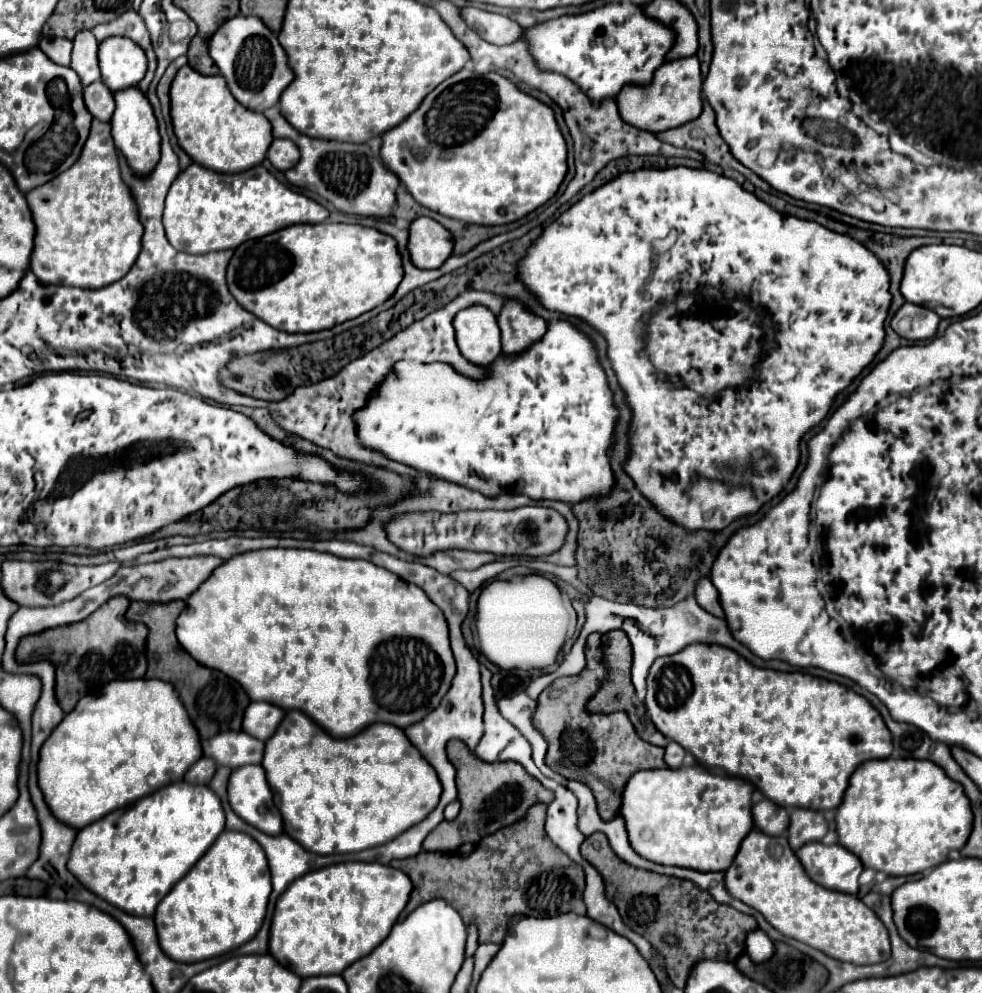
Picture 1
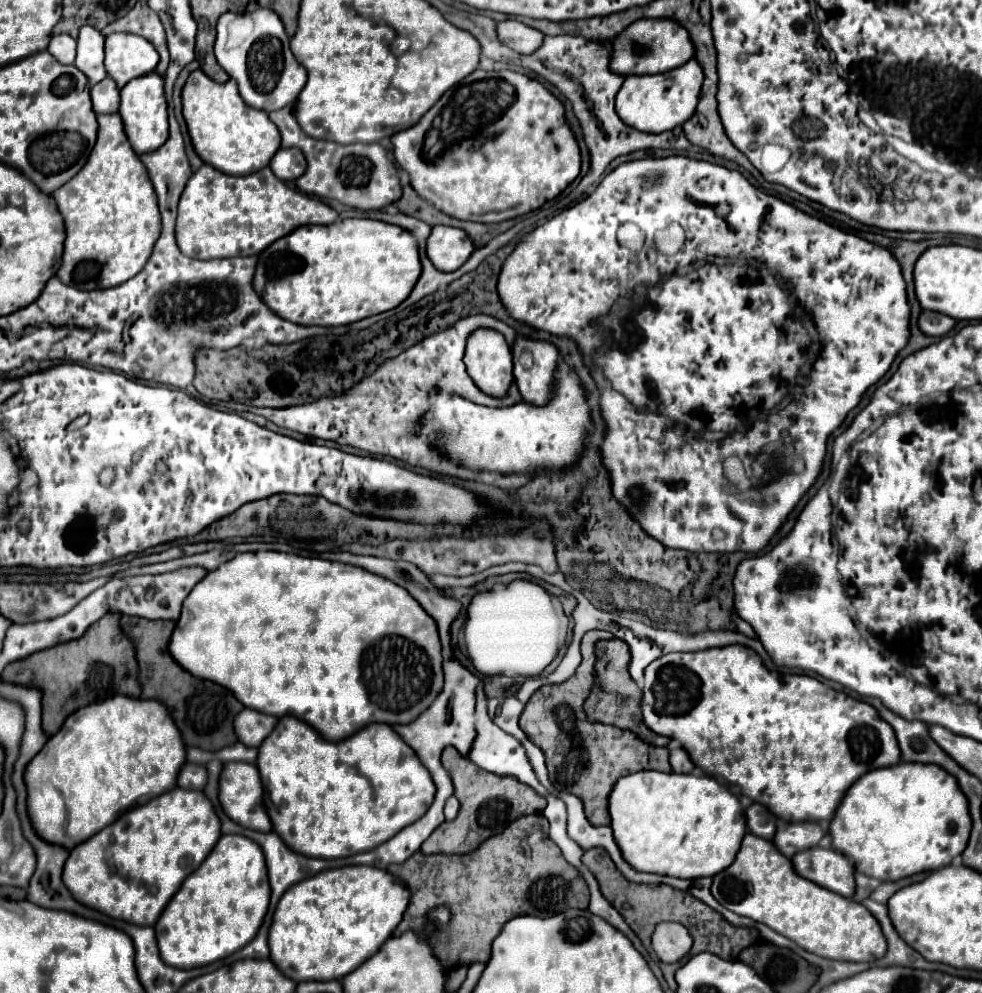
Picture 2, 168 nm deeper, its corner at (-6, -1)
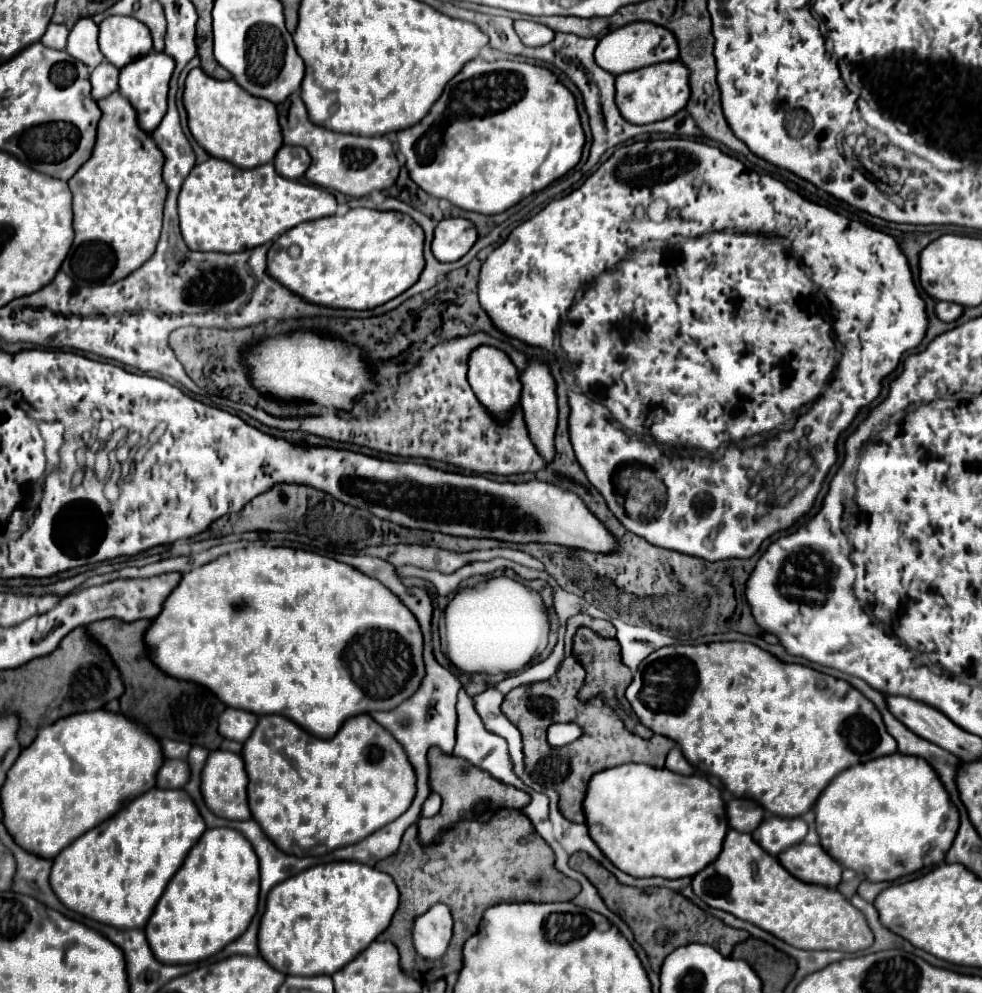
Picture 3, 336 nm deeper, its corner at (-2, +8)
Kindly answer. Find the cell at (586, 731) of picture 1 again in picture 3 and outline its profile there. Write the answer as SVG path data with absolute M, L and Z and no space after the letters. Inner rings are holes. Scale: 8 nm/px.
M576 614L568 620L566 626L566 660L562 660L558 674L548 682L538 684L524 684L514 688L506 694L502 702L502 712L508 716L508 720L518 726L524 740L524 756L526 756L526 770L540 778L544 786L552 786L560 794L560 810L562 814L572 822L586 822L584 816L584 796L590 778L596 772L602 772L606 768L614 768L626 762L642 762L654 768L664 768L666 754L674 746L674 742L666 736L652 736L650 740L644 740L636 734L630 734L622 720L614 716L614 712L602 704L600 698L594 698L594 702L582 704L576 694L580 686L584 684L584 668L578 664L576 656L572 654L572 638L574 632L582 626L592 628L594 632L614 638L614 626L606 620L596 620L586 614ZM552 722L576 722L582 728L582 736L576 740L576 748L552 748L546 740L546 730Z

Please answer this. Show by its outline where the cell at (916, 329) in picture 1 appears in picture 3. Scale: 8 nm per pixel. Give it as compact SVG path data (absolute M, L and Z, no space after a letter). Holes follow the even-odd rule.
M936 302L936 306L934 306L934 312L936 312L938 320L942 320L942 322L958 320L962 310L964 308L960 304L954 304L954 302Z

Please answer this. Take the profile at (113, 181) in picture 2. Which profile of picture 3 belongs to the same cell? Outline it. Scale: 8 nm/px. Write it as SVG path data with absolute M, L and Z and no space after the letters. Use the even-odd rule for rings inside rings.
M114 92L108 98L98 100L102 118L98 122L98 136L90 160L68 180L72 192L74 208L74 242L62 262L62 272L68 274L78 286L88 286L88 282L112 284L136 268L140 268L156 248L162 228L162 206L166 200L166 186L162 182L162 152L152 142L150 134L142 132L136 122L136 112L130 102Z

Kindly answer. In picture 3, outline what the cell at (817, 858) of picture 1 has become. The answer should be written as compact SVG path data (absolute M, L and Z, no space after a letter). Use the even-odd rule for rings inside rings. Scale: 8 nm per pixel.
M800 842L784 850L778 860L796 878L822 886L838 886L842 880L842 866L826 854L820 844Z

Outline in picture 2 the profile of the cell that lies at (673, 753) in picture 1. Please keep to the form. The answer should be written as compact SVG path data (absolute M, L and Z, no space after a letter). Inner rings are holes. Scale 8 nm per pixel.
M672 745L672 749L670 749L670 765L672 765L674 773L692 773L694 771L694 763L690 761L688 753L680 745Z

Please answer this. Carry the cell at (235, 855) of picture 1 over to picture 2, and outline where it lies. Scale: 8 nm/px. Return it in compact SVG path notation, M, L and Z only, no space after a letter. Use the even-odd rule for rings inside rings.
M222 835L206 861L182 883L182 887L170 899L158 923L154 925L160 957L168 965L174 965L178 969L192 969L232 955L256 937L268 911L268 903L270 885L266 881L266 863L262 857L262 849L258 849L254 841L242 835Z

